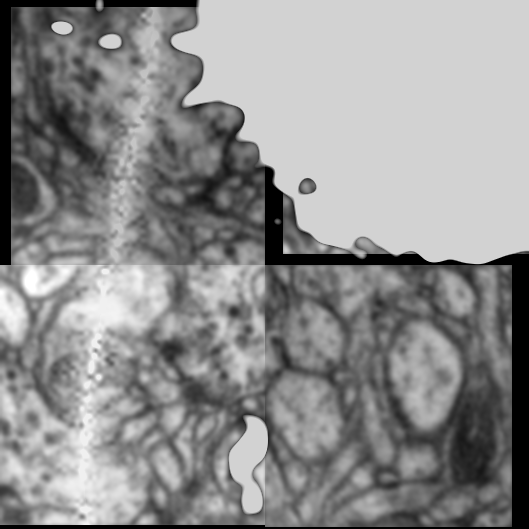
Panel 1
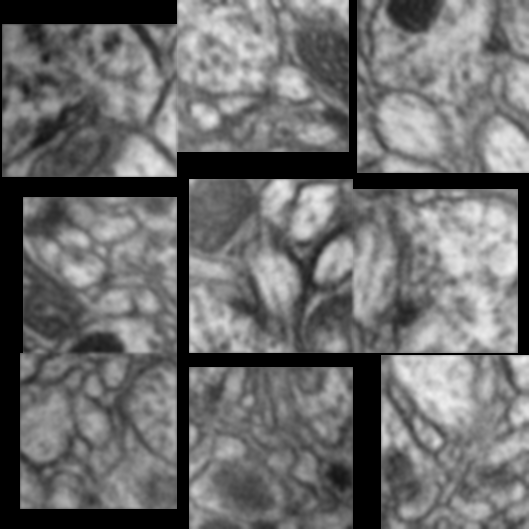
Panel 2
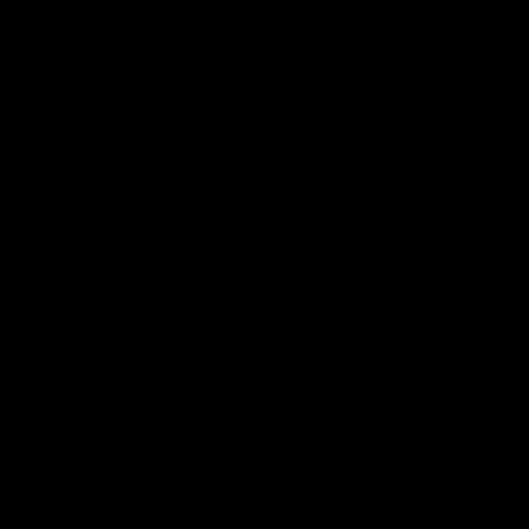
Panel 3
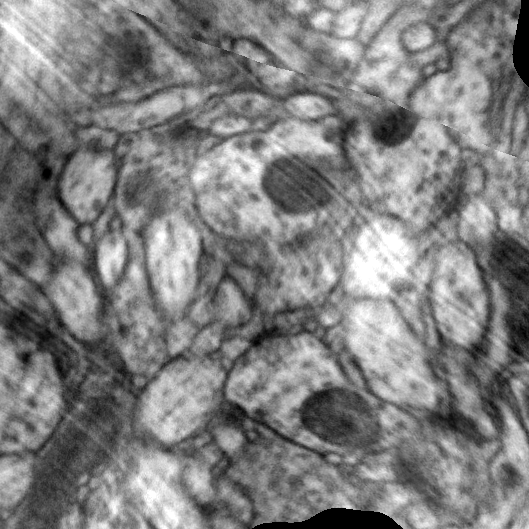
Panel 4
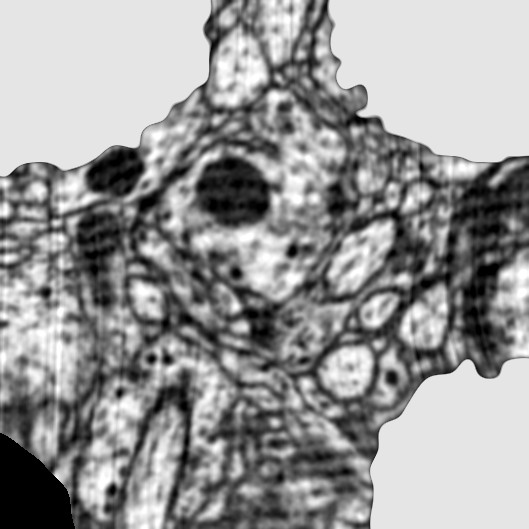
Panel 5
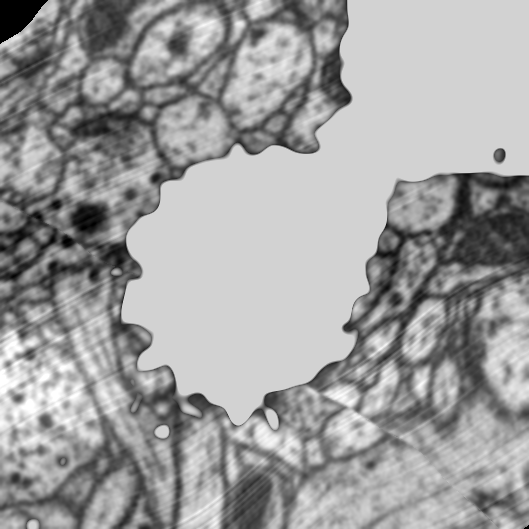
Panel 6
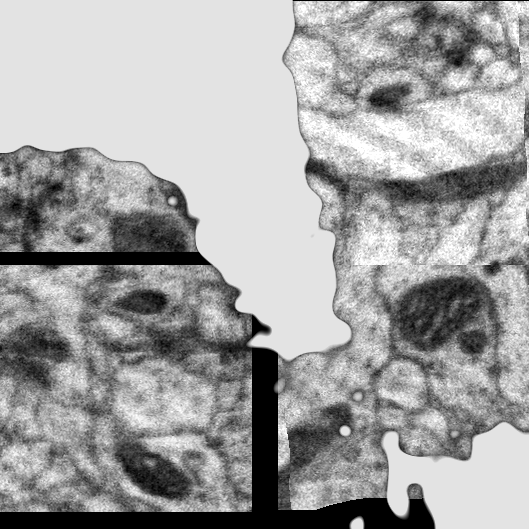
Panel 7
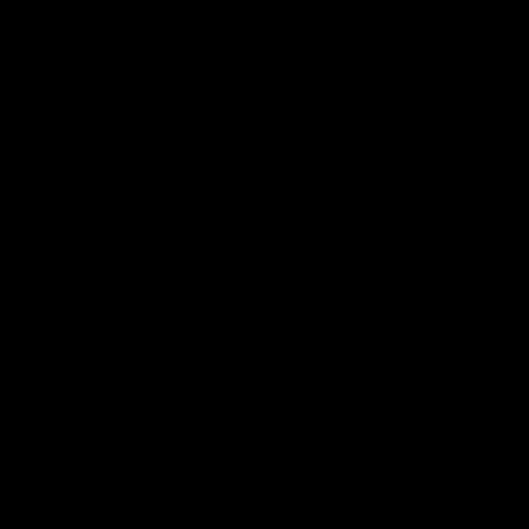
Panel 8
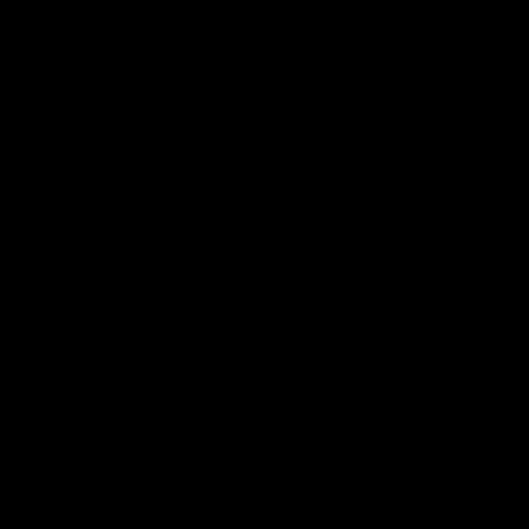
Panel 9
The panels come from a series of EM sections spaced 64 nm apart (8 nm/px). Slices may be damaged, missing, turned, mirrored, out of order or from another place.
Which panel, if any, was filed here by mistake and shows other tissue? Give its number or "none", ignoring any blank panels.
7

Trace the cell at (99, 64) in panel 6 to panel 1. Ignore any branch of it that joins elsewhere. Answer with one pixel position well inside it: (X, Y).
(455, 295)

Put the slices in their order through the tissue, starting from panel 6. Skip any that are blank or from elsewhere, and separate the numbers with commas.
6, 4, 5, 2, 1

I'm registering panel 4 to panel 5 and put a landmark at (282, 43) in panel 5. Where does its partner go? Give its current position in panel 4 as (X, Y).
(351, 323)

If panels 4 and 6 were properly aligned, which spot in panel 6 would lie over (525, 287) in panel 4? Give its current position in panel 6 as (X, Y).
(120, 2)

